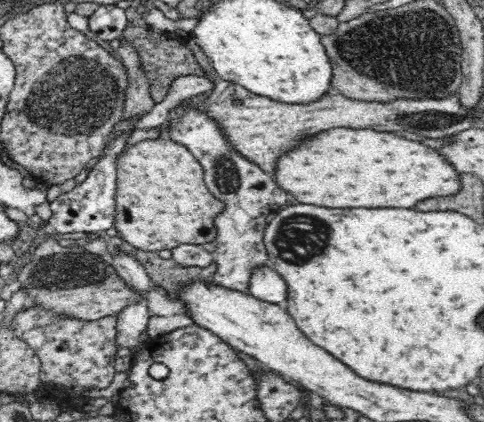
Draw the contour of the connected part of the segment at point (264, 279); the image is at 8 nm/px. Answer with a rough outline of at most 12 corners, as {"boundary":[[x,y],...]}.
{"boundary":[[267,264],[251,269],[247,293],[287,305],[285,281]]}

